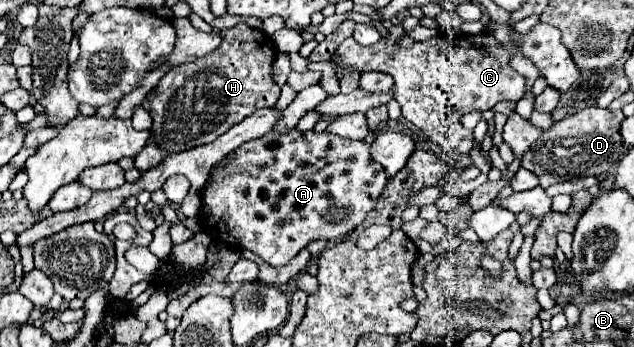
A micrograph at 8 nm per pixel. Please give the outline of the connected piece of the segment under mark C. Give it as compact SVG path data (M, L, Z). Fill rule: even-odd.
M400 24L388 28L390 38L382 38L374 46L360 46L354 38L346 38L336 50L340 64L350 72L380 70L394 78L394 98L402 106L402 116L418 126L432 142L438 142L448 154L468 154L473 148L473 133L465 130L460 118L472 110L490 110L494 102L518 102L526 92L526 78L510 68L510 54L488 32L482 34L438 34L412 48L396 48L396 40L404 34Z

